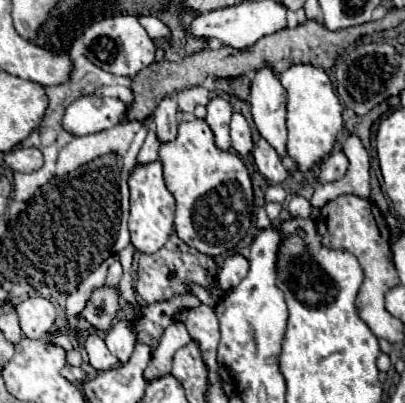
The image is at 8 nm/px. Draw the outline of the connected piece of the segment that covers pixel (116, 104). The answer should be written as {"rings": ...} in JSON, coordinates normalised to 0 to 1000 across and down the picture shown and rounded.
{"rings":[[[202,238],[168,263],[153,313],[178,337],[237,333],[296,308],[306,278],[311,258],[291,243],[257,243],[247,263],[232,263],[232,238]]]}

